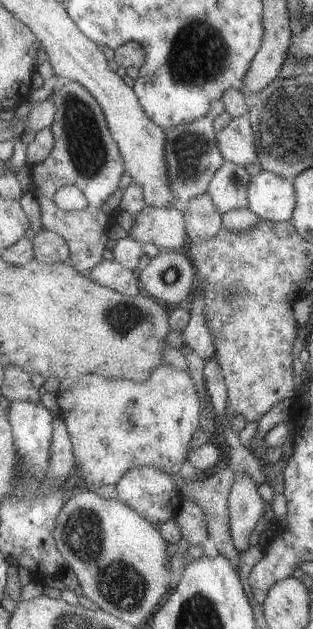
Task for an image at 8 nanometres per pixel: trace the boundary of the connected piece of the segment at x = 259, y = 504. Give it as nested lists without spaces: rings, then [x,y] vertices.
[[[243,470],[243,475],[234,483],[229,496],[231,533],[239,552],[250,548],[250,536],[258,520],[264,516],[266,502],[258,487],[250,472]]]

